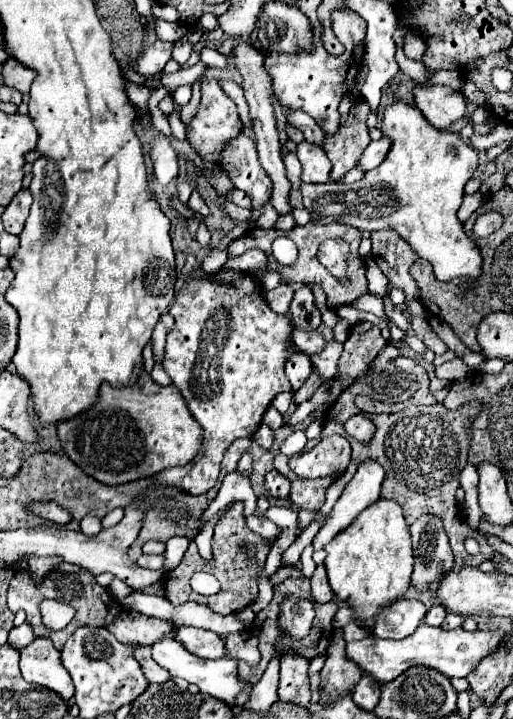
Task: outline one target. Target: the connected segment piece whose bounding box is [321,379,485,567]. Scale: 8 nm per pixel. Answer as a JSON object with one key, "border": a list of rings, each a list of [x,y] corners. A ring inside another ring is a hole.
{"border":[[[359,379],[339,395],[339,399],[333,403],[333,407],[327,409],[321,435],[335,433],[335,435],[347,437],[352,448],[351,459],[357,463],[361,463],[365,457],[379,461],[387,471],[385,481],[383,481],[383,489],[381,489],[381,497],[395,499],[403,507],[403,513],[405,513],[405,519],[409,525],[417,517],[421,517],[423,513],[439,515],[443,519],[445,531],[449,533],[451,549],[455,553],[455,563],[477,567],[481,561],[485,561],[485,557],[483,555],[469,555],[463,547],[465,537],[469,537],[473,533],[467,525],[463,525],[461,517],[457,517],[455,493],[459,489],[459,473],[467,463],[468,420],[479,414],[481,403],[471,401],[461,410],[452,411],[445,409],[443,403],[437,401],[435,405],[429,405],[429,407],[405,409],[399,413],[369,415],[369,419],[375,423],[375,435],[371,437],[369,443],[363,445],[357,439],[349,437],[343,427],[345,421],[349,417],[353,417],[353,413],[359,413],[359,407],[355,405],[357,393],[359,393]],[[393,443],[417,443],[417,445],[393,445]]]}

